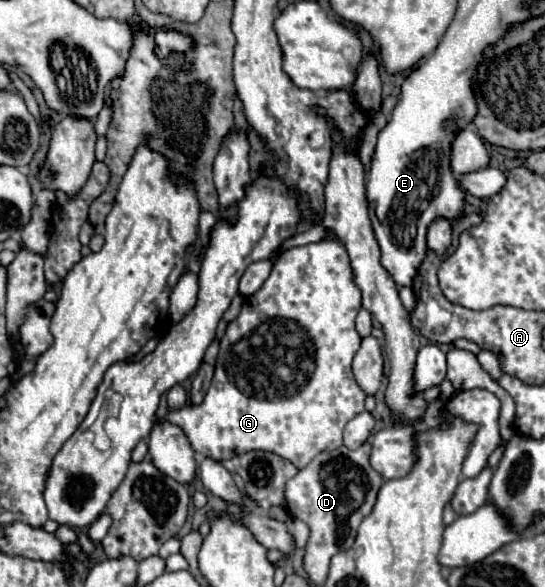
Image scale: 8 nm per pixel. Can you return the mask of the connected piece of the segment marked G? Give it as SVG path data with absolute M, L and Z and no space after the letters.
M331 235L319 243L309 243L305 247L293 247L293 249L287 249L279 255L279 259L275 261L273 269L271 269L271 275L267 277L267 281L263 283L263 287L249 299L245 299L243 303L243 309L239 313L239 317L235 321L229 323L227 327L227 335L221 339L221 349L219 349L219 357L217 357L217 365L215 365L215 375L213 375L213 383L209 387L209 391L205 393L203 401L199 405L185 405L181 409L173 409L171 413L165 415L165 421L173 423L173 425L179 425L187 439L191 441L193 449L199 453L199 455L205 455L205 457L213 457L217 461L225 461L225 459L231 459L231 457L237 457L237 455L243 455L247 451L269 451L269 453L275 453L283 459L289 459L297 469L303 469L311 463L311 459L327 449L339 449L343 445L343 427L349 419L353 419L357 413L365 411L365 393L359 389L353 373L351 373L351 363L353 363L353 357L355 353L359 351L359 345L361 345L361 337L355 329L355 317L361 309L361 293L359 293L359 287L355 285L353 281L353 269L351 269L351 263L349 263L349 257L347 257L347 251L345 247L341 245L341 241Z

